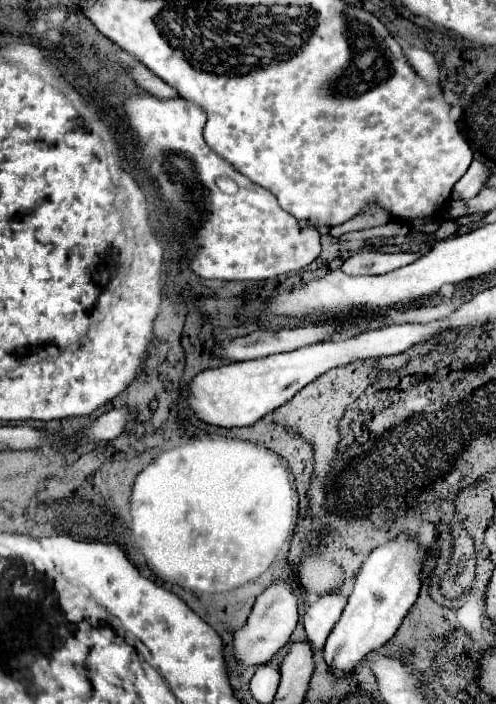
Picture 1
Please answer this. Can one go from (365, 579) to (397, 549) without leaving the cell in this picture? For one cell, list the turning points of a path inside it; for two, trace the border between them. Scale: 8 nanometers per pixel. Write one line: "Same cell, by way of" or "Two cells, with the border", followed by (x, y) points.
Same cell, by way of (379, 562)

